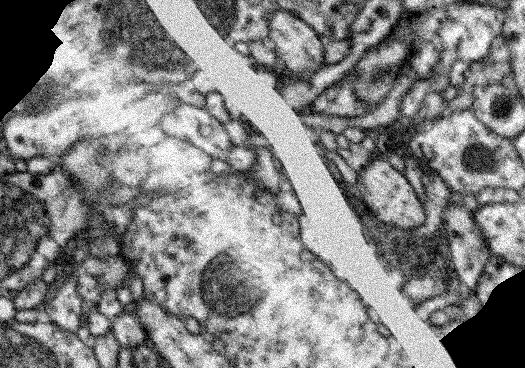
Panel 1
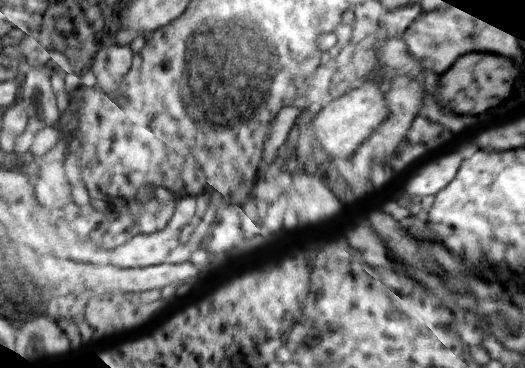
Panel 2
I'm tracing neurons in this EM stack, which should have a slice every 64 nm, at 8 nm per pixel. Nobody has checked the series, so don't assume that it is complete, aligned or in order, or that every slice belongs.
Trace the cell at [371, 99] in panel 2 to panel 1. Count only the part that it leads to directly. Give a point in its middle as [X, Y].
[393, 201]

